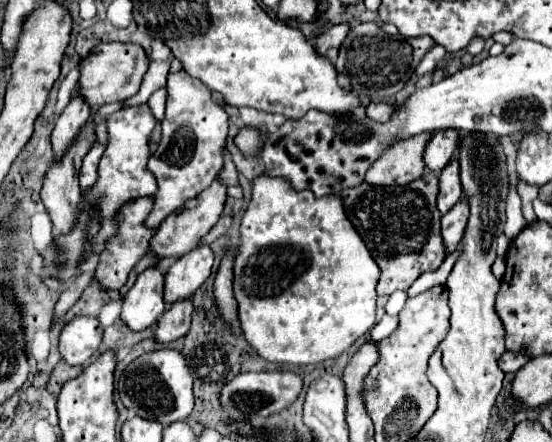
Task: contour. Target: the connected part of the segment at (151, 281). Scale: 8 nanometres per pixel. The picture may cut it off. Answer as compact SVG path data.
M148 267L144 273L138 275L134 287L122 299L122 313L120 319L130 331L144 331L158 321L164 313L164 275L158 267Z

